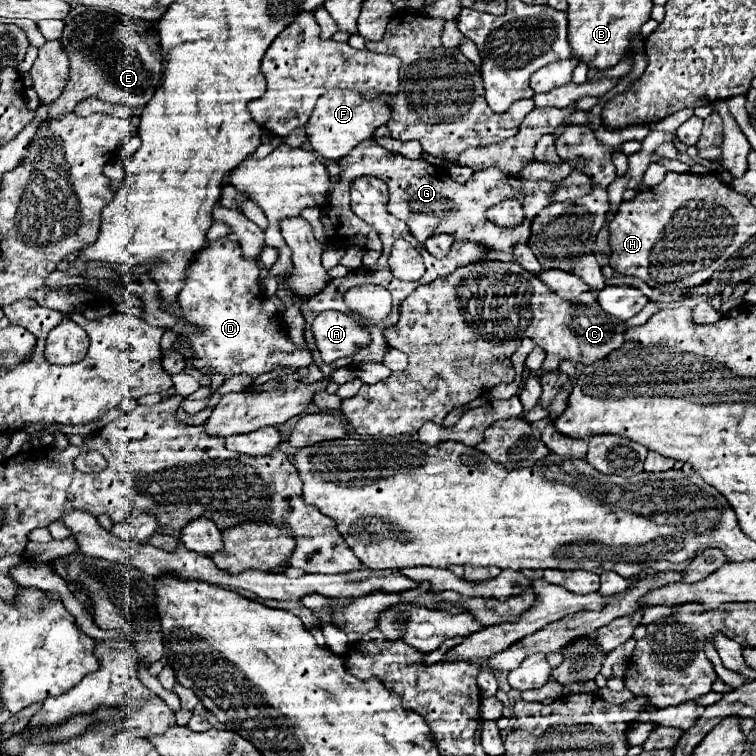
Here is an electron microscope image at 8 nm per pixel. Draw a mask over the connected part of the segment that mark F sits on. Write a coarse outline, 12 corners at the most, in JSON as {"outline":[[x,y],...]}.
{"outline":[[326,92],[306,124],[312,150],[340,160],[386,124],[390,108]]}

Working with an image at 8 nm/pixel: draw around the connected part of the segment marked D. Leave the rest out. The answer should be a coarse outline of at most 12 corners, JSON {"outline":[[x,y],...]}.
{"outline":[[227,238],[186,270],[182,338],[198,370],[302,368],[306,348],[260,310],[256,260]]}

